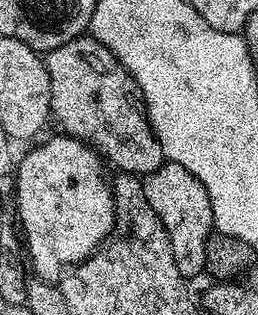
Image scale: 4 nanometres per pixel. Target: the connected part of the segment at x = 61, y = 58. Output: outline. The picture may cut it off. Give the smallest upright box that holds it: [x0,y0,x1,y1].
[44,35,166,179]

